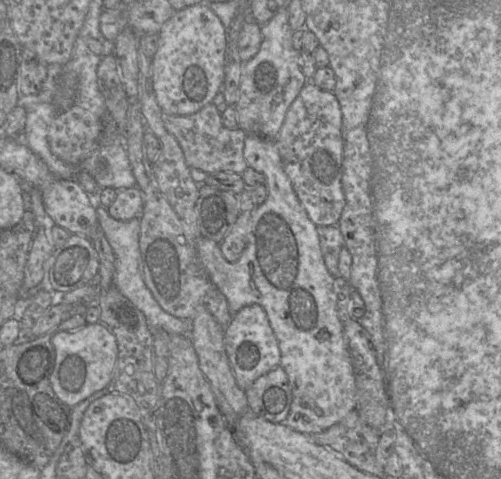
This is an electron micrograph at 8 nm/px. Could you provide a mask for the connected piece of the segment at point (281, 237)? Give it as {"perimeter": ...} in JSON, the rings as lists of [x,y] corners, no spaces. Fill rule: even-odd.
{"perimeter":[[[249,134],[243,148],[249,168],[265,176],[268,190],[266,200],[250,211],[246,246],[236,262],[227,261],[220,243],[198,238],[197,252],[214,286],[226,297],[234,316],[242,308],[258,304],[265,310],[270,326],[278,340],[281,366],[287,373],[292,391],[292,402],[287,418],[281,423],[303,434],[313,435],[339,423],[357,406],[357,390],[351,356],[344,336],[343,322],[337,313],[335,277],[327,269],[317,226],[310,220],[288,178],[272,138]]]}

